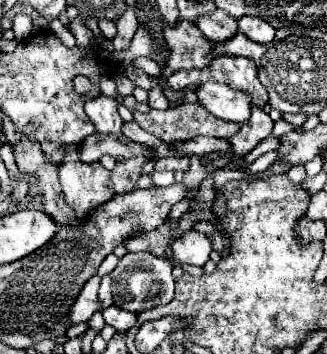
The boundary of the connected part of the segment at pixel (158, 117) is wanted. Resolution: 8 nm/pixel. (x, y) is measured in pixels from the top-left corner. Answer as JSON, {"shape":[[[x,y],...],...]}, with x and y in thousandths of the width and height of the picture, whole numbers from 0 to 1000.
{"shape":[[[612,291],[550,297],[538,308],[459,308],[453,319],[410,314],[410,342],[453,376],[477,381],[508,404],[572,398],[575,387],[636,381],[697,393],[728,376],[734,347],[679,342],[642,325]]]}

